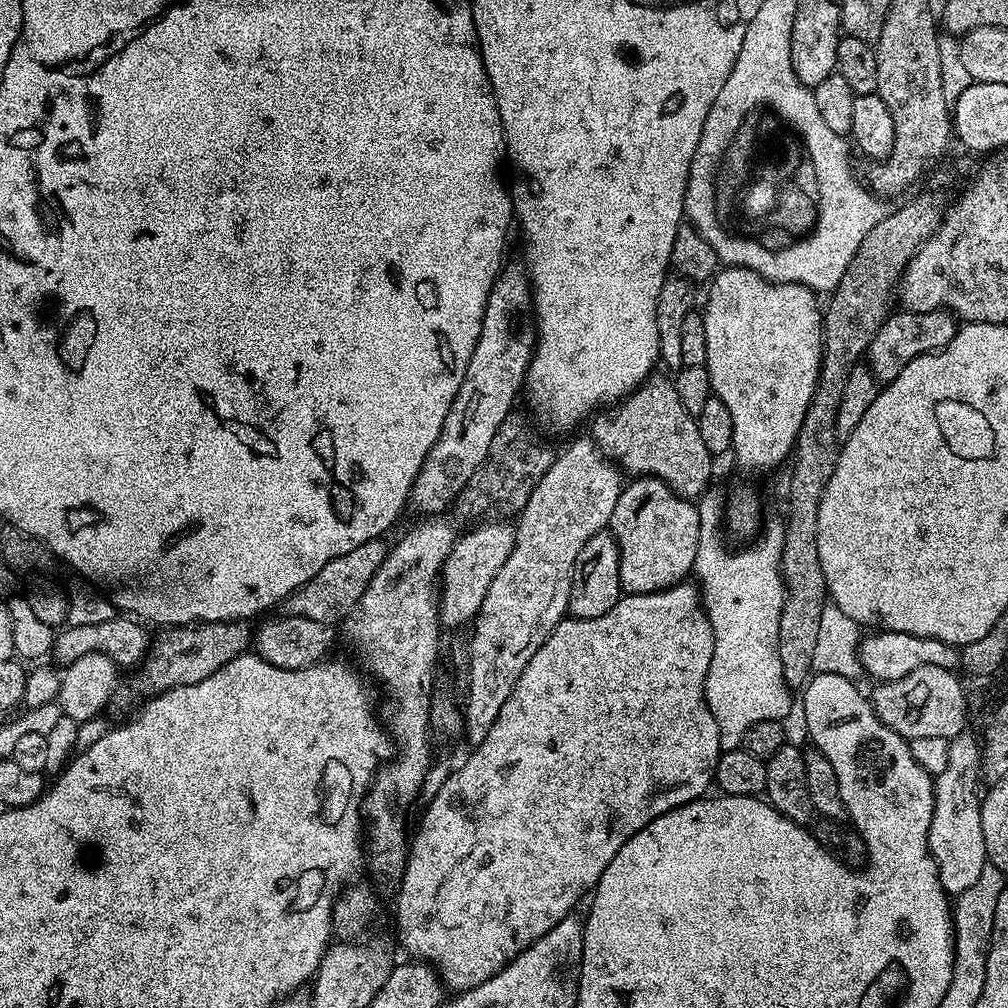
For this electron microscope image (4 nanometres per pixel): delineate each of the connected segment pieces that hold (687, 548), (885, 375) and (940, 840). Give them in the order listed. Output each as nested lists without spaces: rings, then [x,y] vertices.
[[[642,476],[625,483],[618,498],[618,506],[614,506],[610,531],[620,551],[621,589],[628,594],[661,592],[664,588],[673,588],[681,583],[691,573],[694,554],[698,550],[700,510],[693,501],[670,490],[666,482],[654,476]]]
[[[947,310],[938,312],[893,311],[874,334],[866,353],[866,363],[881,385],[889,384],[914,358],[927,352],[939,352],[954,338],[958,327],[957,317]]]
[[[963,732],[948,744],[949,757],[941,774],[933,779],[934,814],[928,831],[928,852],[936,864],[938,878],[949,897],[962,894],[982,874],[988,862],[986,838],[982,838],[980,783],[980,758],[982,746],[979,739]]]

